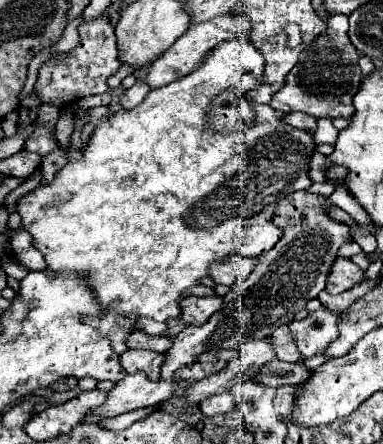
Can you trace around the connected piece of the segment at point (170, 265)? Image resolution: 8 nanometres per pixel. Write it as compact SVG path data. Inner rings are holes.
M230 40L230 42L222 42L216 48L212 48L212 52L206 54L204 62L194 68L194 72L186 74L186 78L180 78L176 82L170 82L162 88L150 90L150 94L144 98L142 104L138 104L132 110L120 110L108 118L104 118L92 132L88 144L82 150L82 158L80 160L72 160L68 162L60 172L56 172L54 180L50 184L42 184L38 188L34 188L32 192L24 194L18 200L18 208L16 212L22 218L22 226L32 234L32 242L34 246L38 246L38 250L42 252L44 260L46 260L46 272L50 276L62 274L62 272L78 272L80 276L84 276L86 286L94 292L96 300L102 304L108 304L108 312L100 318L84 318L86 324L90 324L92 328L98 328L100 332L104 332L104 336L108 340L112 340L112 350L116 354L126 352L126 336L130 332L136 330L136 320L138 318L152 318L152 320L160 320L166 322L170 318L178 318L180 316L180 308L178 308L178 298L180 294L190 288L196 286L198 280L202 276L208 276L208 266L216 260L224 260L230 254L242 254L248 258L256 258L262 252L268 252L270 248L274 248L274 244L278 242L282 230L272 224L274 218L274 206L278 200L282 200L282 196L294 192L294 190L304 190L308 188L312 182L308 178L308 164L310 164L310 156L314 154L314 138L300 130L294 128L290 124L286 124L282 120L282 112L272 110L268 104L254 104L252 108L256 110L256 122L252 128L240 128L232 134L216 134L212 130L208 130L208 106L212 102L214 96L218 96L222 90L228 88L236 88L238 96L244 96L246 92L258 88L262 84L262 72L264 72L264 58L262 54L252 46L252 42L244 42L244 40Z

